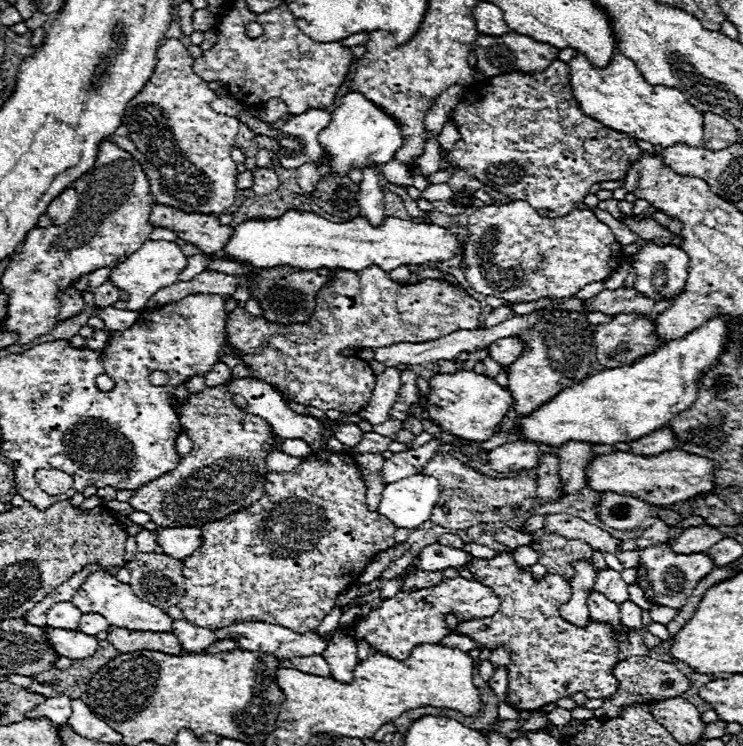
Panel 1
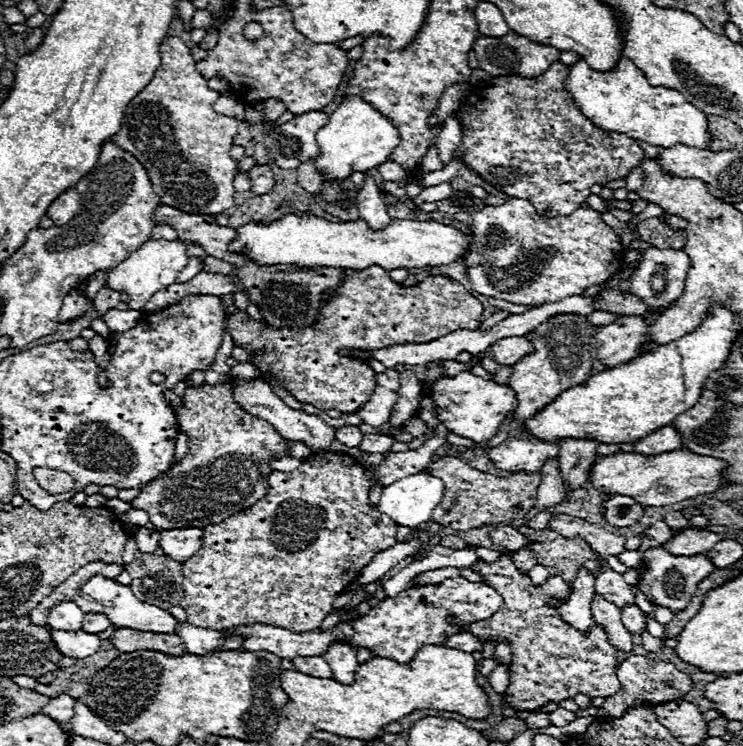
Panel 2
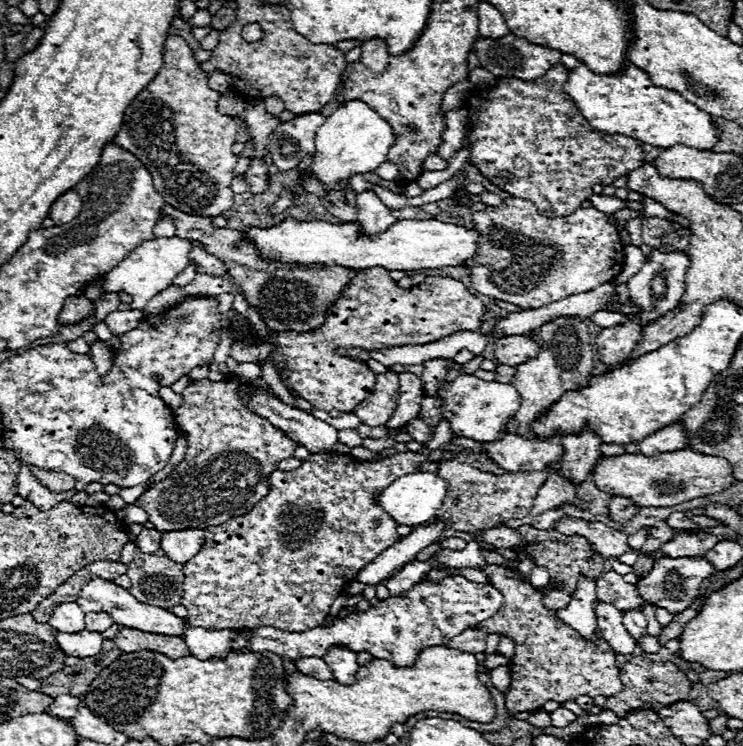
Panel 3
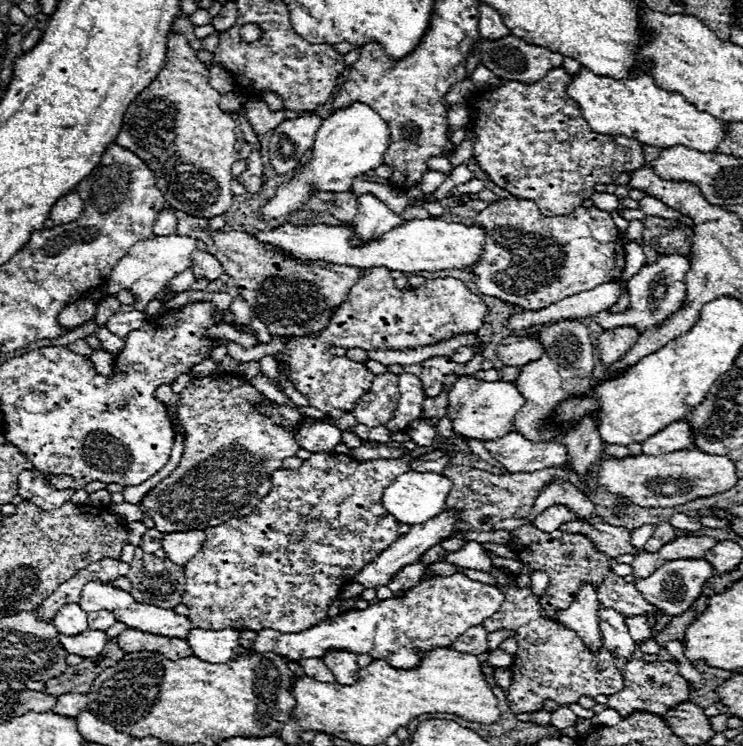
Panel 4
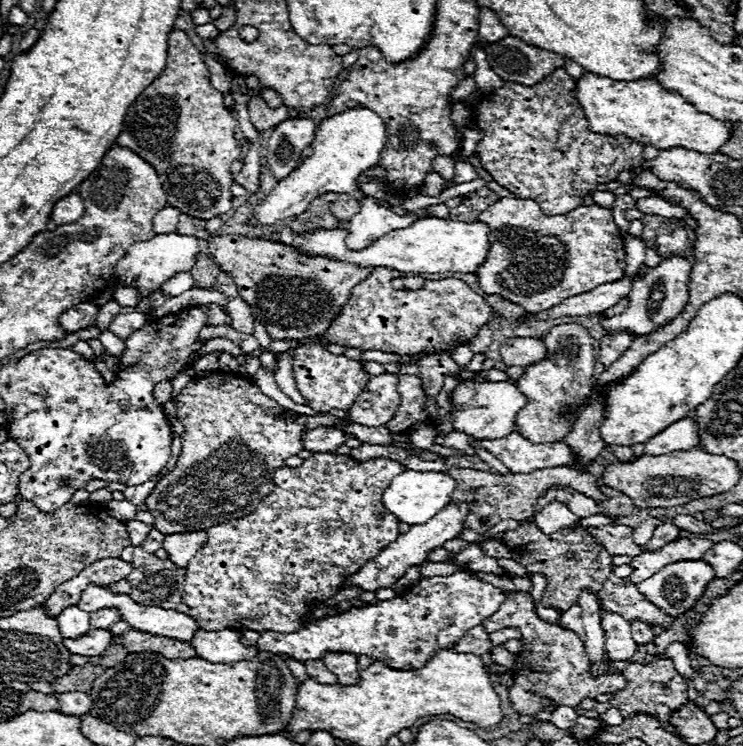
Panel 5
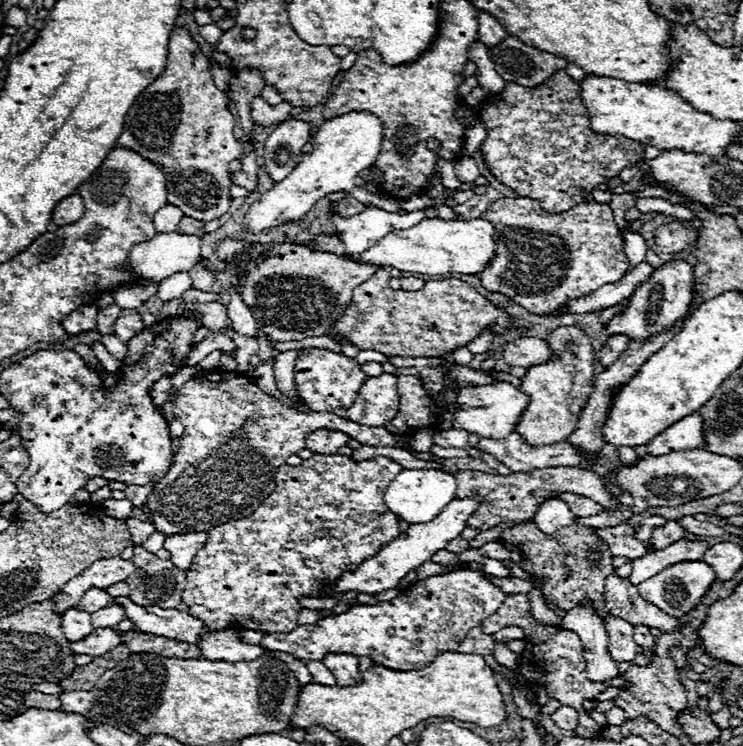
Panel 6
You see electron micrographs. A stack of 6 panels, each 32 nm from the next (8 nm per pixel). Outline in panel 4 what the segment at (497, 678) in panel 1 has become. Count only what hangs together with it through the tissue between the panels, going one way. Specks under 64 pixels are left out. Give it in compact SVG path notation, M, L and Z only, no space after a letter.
M498 667L493 673L496 686L507 690L512 684L512 671L506 667Z

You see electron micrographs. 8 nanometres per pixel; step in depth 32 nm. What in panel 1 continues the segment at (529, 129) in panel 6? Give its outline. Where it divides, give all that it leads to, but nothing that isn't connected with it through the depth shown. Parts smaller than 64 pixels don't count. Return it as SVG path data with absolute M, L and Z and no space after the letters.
M554 60L544 72L534 72L534 74L524 74L524 72L510 72L510 74L500 74L498 76L498 86L490 84L490 82L476 82L470 86L472 90L468 90L462 98L462 102L448 114L448 120L456 124L458 132L460 132L460 140L454 144L454 148L446 154L446 160L456 166L456 168L462 168L468 176L480 180L482 184L494 188L496 192L502 192L506 194L508 198L512 200L526 200L538 214L542 216L564 216L568 214L570 210L578 208L578 204L584 200L584 196L588 194L590 186L592 184L598 184L598 182L606 182L606 180L624 180L630 164L634 160L640 158L642 150L638 148L636 140L634 138L628 138L626 134L620 134L616 130L610 130L610 128L604 128L602 124L598 124L596 120L592 120L590 116L586 116L580 108L578 108L578 102L572 94L572 88L570 88L570 68L566 62L562 60Z

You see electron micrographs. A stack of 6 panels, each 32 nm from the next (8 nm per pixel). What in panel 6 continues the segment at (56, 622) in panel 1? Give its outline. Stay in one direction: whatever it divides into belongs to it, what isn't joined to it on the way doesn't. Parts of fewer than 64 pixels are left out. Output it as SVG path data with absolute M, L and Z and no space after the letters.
M78 608L64 610L60 614L60 620L62 620L62 632L68 636L68 640L82 640L94 630L90 622L90 614L80 612Z

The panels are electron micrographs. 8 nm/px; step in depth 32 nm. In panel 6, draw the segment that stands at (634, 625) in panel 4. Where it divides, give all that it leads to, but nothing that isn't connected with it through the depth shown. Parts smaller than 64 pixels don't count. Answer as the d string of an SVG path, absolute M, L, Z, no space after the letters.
M634 626L634 640L636 640L636 644L638 646L644 646L646 650L644 650L644 654L646 656L652 656L652 652L648 650L650 646L654 646L654 636L650 634L650 628L646 628L646 626Z

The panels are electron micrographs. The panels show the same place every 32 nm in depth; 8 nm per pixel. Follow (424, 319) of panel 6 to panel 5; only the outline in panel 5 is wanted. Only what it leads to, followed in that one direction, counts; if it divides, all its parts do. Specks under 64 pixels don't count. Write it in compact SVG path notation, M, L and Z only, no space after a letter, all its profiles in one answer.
M378 266L366 280L354 286L348 304L320 338L360 350L408 354L434 350L454 340L474 338L492 314L484 298L472 292L462 280L426 280L420 290L394 290L390 270Z

